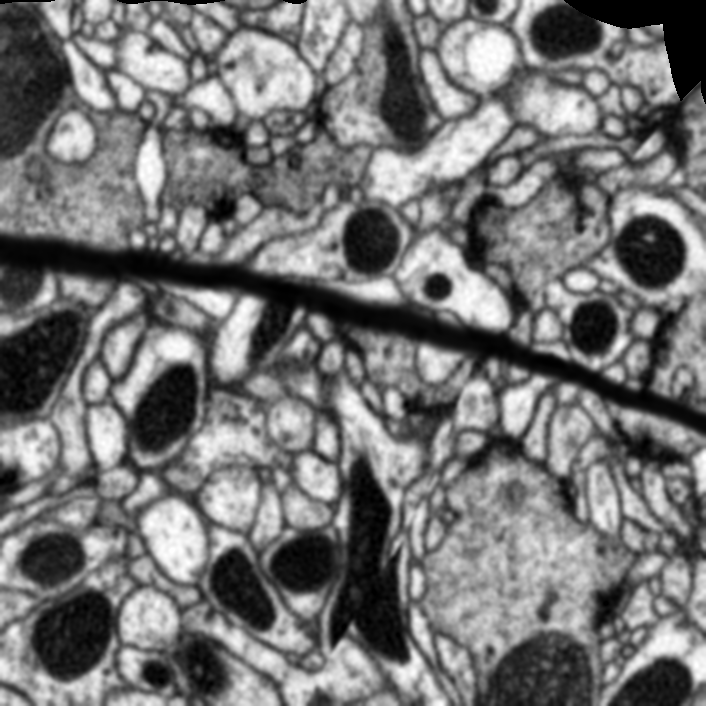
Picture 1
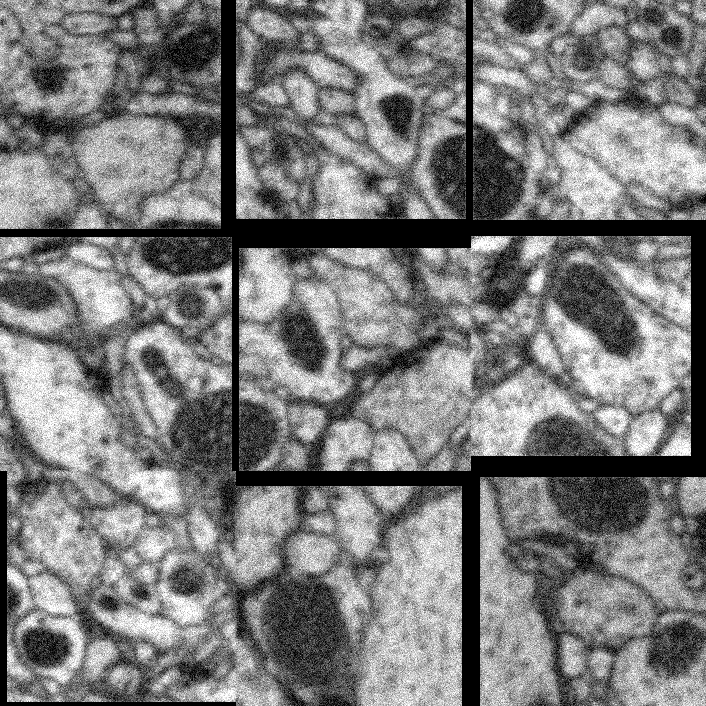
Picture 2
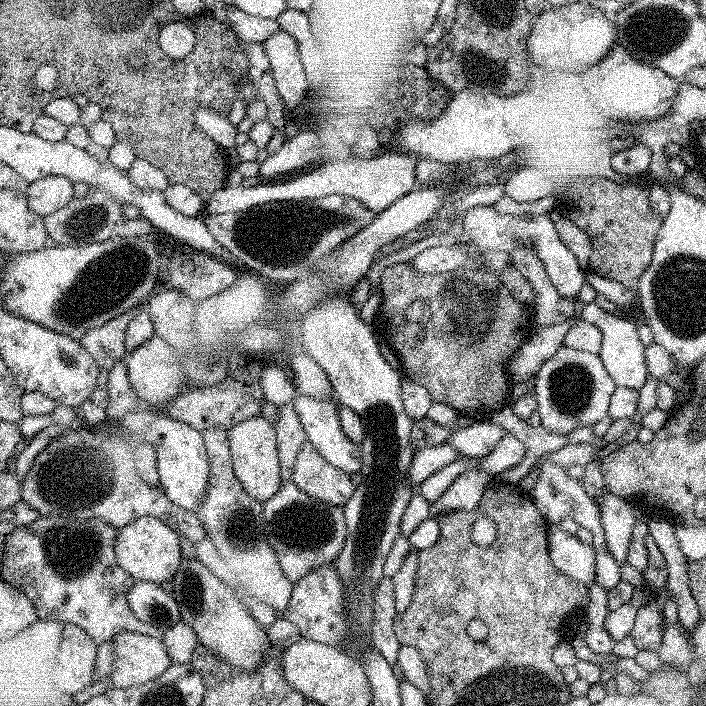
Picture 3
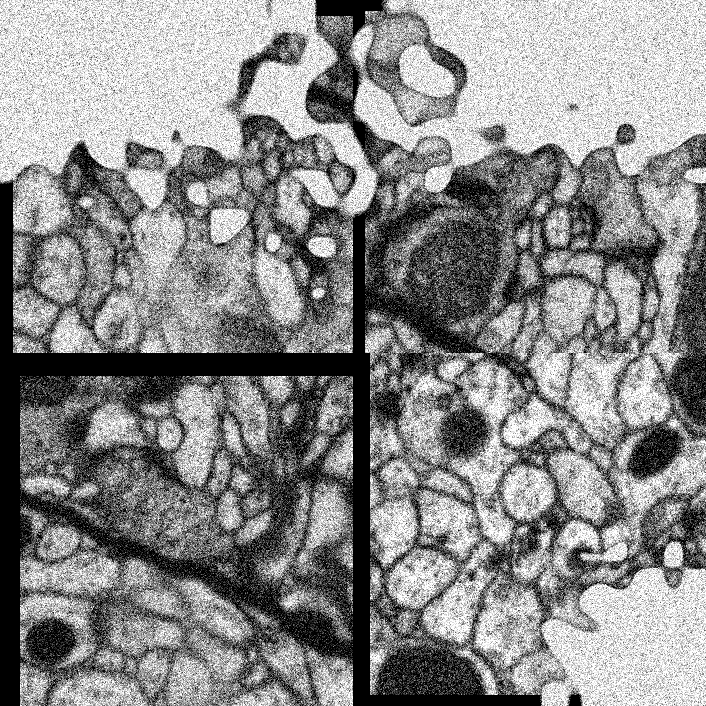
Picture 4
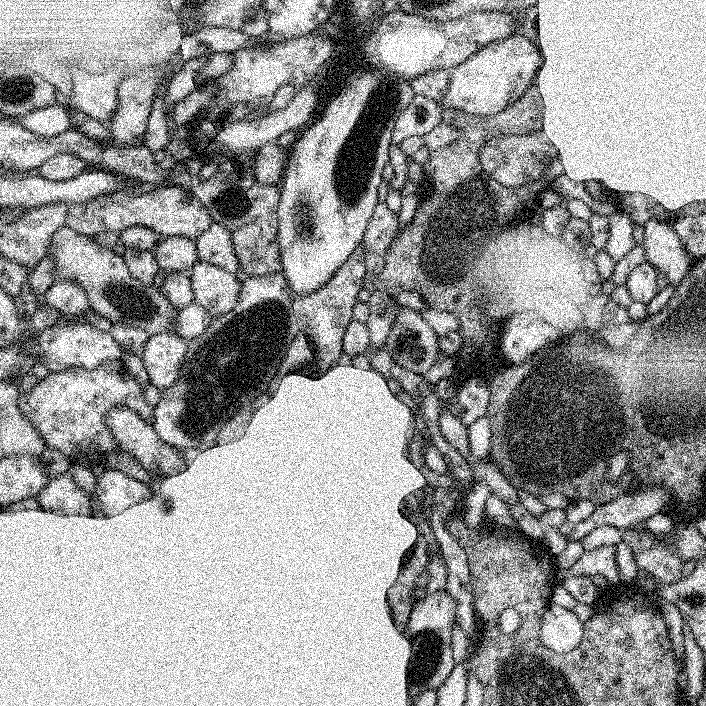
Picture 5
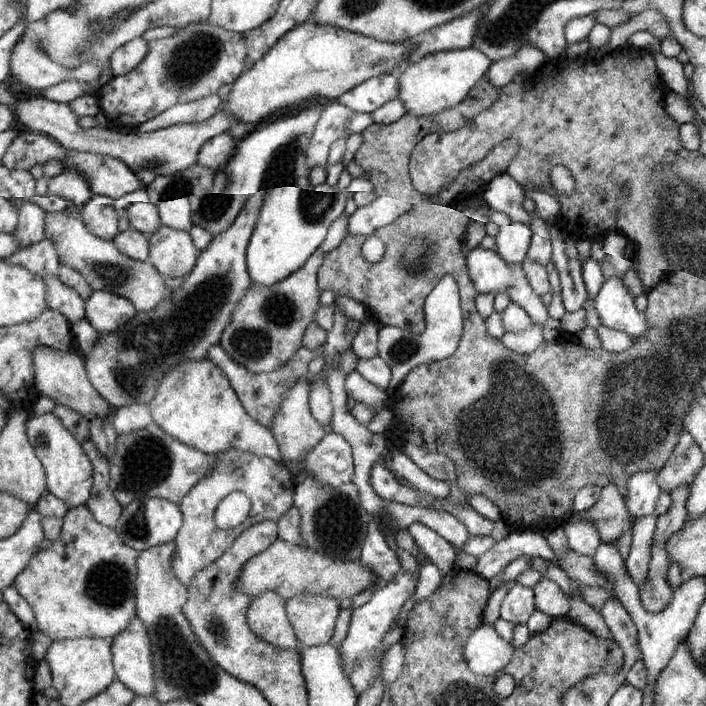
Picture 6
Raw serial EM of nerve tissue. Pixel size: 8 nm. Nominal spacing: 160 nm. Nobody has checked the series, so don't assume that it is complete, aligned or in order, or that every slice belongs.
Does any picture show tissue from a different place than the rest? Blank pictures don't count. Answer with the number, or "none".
2

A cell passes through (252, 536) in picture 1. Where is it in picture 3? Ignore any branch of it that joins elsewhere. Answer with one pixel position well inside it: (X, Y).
(290, 435)

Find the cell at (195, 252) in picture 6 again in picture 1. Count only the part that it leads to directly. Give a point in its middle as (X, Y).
(118, 350)

